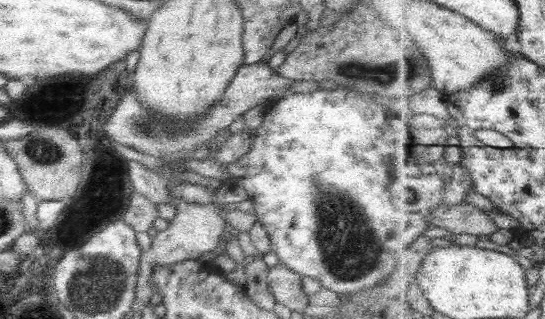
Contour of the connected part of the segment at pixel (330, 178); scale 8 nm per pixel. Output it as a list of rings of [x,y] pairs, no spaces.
[[[319,88],[314,92],[287,93],[286,96],[272,103],[272,107],[268,108],[268,111],[264,113],[260,126],[252,130],[255,135],[252,138],[253,141],[248,152],[234,162],[223,166],[223,171],[227,179],[230,180],[230,184],[242,186],[242,190],[246,192],[249,200],[251,200],[254,216],[265,230],[270,244],[270,251],[276,255],[278,265],[283,265],[301,278],[309,277],[316,280],[321,285],[321,288],[338,295],[349,295],[362,290],[362,288],[374,286],[378,282],[384,282],[397,265],[408,260],[413,242],[425,235],[427,228],[432,227],[432,224],[429,224],[429,220],[427,220],[426,213],[408,213],[406,209],[399,211],[390,202],[388,188],[391,180],[388,180],[388,178],[392,178],[398,172],[392,169],[392,160],[410,160],[408,158],[411,155],[408,154],[410,134],[406,134],[406,130],[404,130],[404,134],[398,134],[398,130],[392,130],[394,126],[390,126],[391,122],[388,122],[389,110],[384,110],[384,108],[388,108],[389,103],[384,101],[374,104],[372,98],[380,100],[371,94],[368,98],[366,96],[356,96],[356,93],[346,92],[342,88],[329,91]]]

